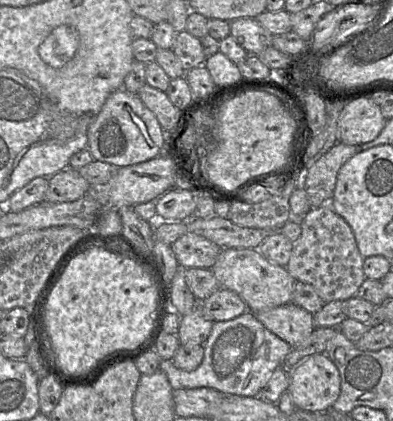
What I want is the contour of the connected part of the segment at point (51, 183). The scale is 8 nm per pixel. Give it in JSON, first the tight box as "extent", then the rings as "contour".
{"extent":[45,167,90,202],"contour":[[[68,167],[49,178],[45,202],[72,202],[87,194],[90,184],[78,170]]]}

